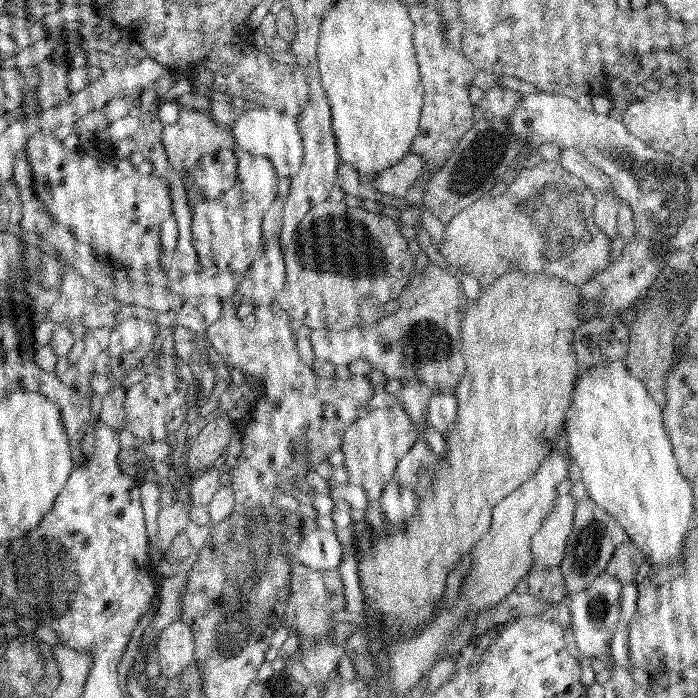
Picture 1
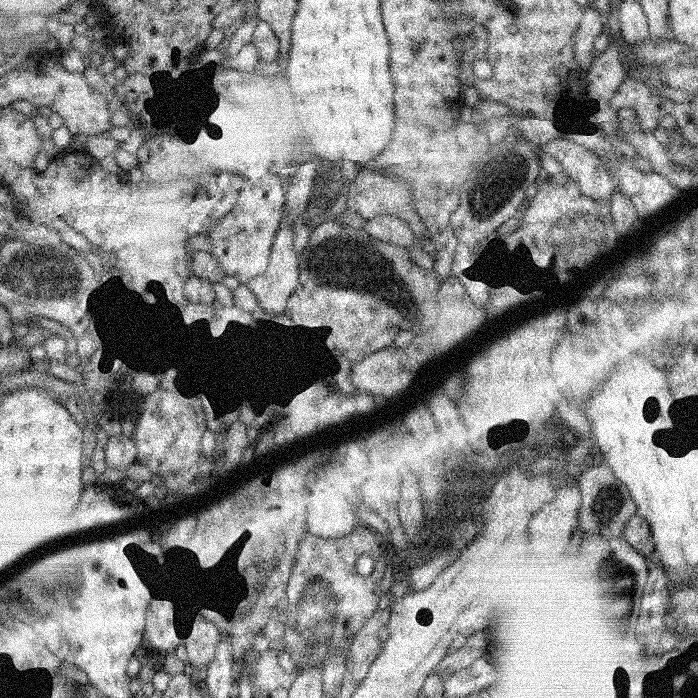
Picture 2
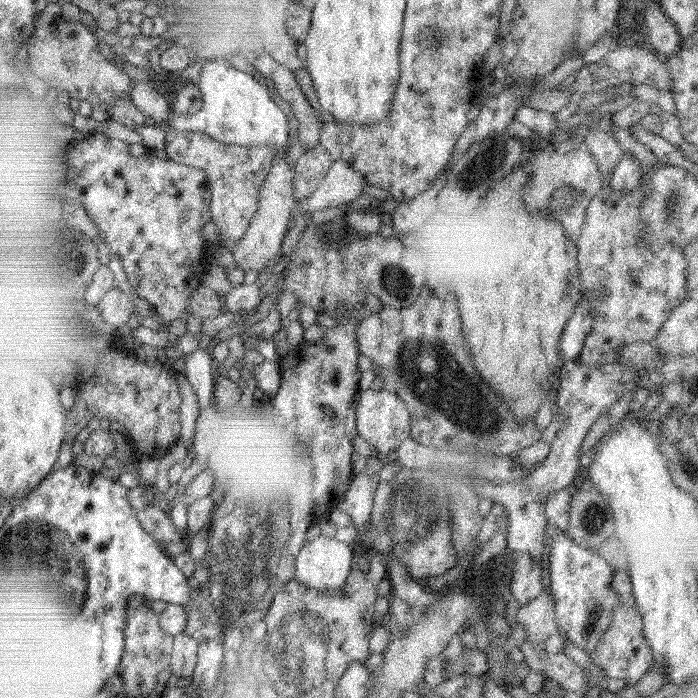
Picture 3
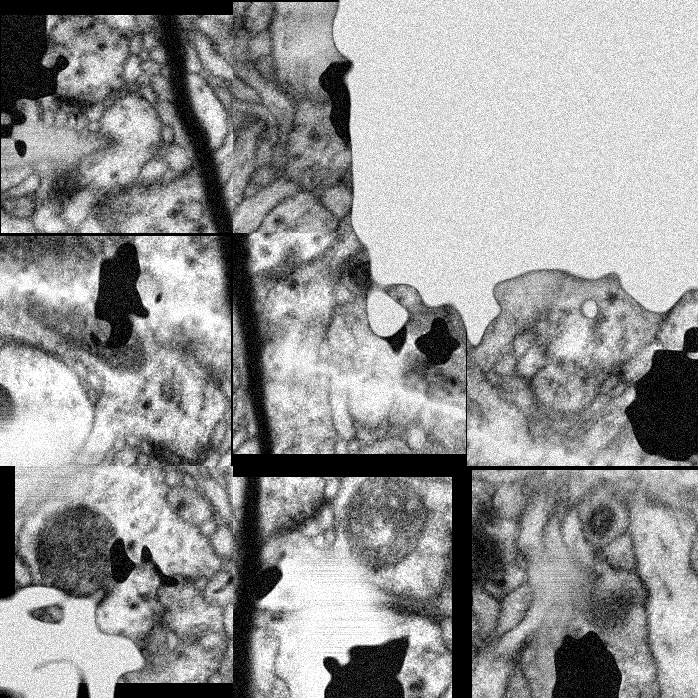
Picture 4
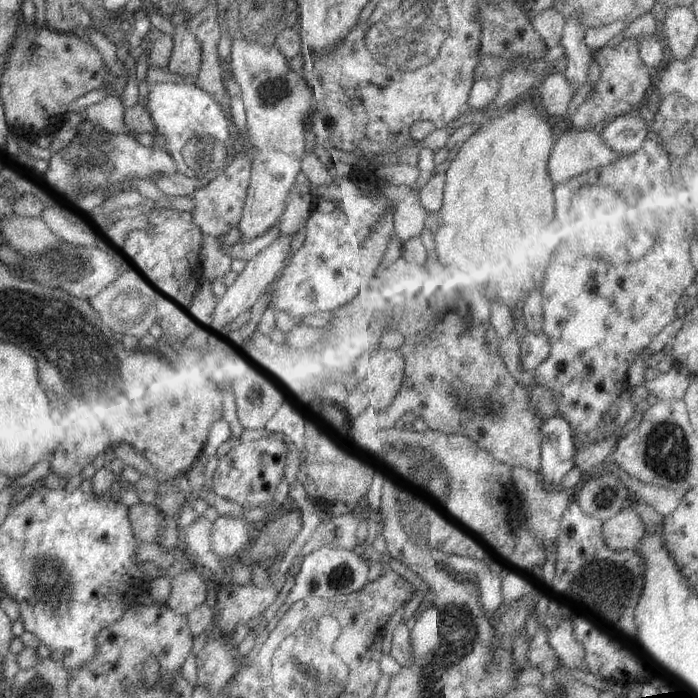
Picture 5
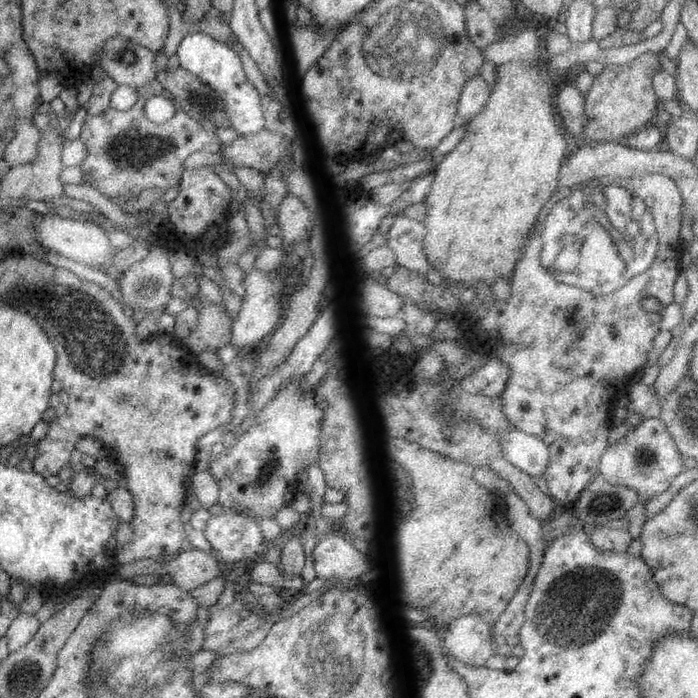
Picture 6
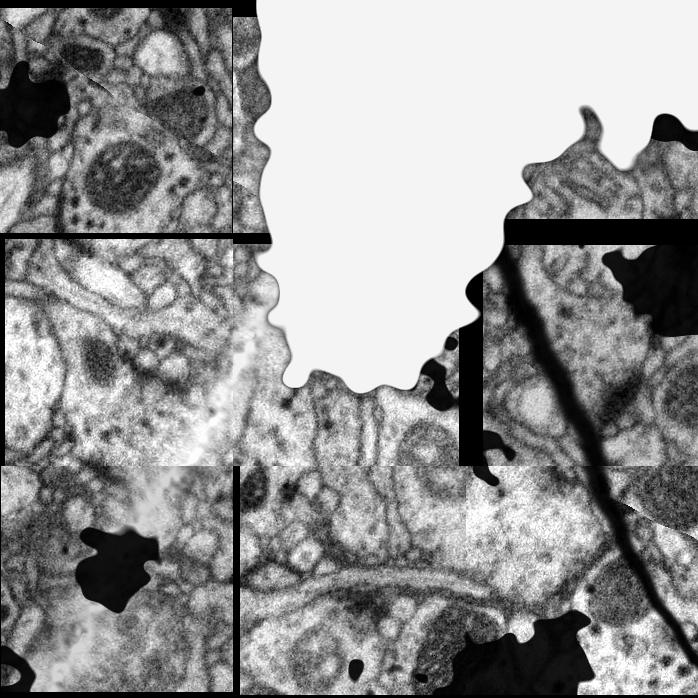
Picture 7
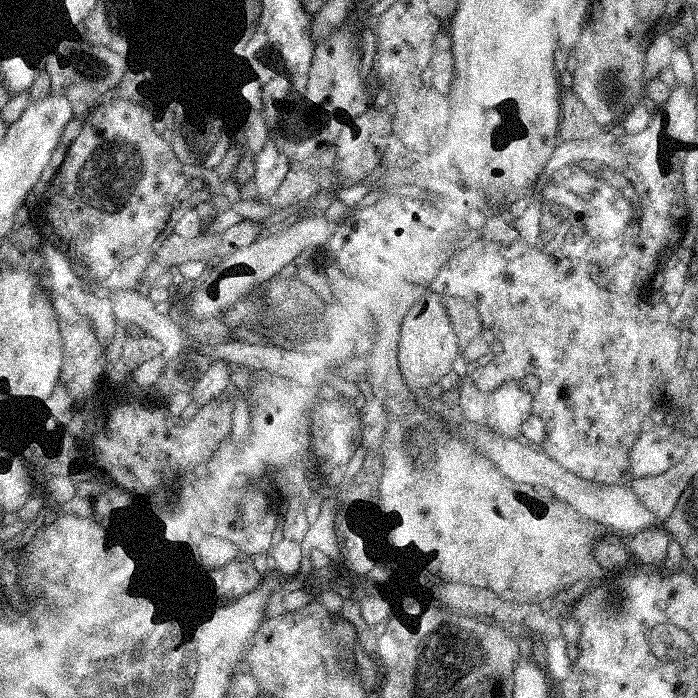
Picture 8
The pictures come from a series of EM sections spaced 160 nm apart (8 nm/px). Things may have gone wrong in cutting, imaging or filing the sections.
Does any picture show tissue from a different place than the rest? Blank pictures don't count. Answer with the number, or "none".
none

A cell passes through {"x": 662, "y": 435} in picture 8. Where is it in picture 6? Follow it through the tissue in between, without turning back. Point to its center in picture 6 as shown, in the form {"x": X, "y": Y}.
{"x": 647, "y": 460}

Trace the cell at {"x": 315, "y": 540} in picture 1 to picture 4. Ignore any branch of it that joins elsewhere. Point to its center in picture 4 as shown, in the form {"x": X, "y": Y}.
{"x": 284, "y": 585}

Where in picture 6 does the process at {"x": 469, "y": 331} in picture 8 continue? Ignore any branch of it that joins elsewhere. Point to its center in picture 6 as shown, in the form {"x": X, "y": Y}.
{"x": 371, "y": 300}

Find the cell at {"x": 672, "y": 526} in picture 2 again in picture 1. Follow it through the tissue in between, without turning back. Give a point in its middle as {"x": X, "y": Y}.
{"x": 616, "y": 434}

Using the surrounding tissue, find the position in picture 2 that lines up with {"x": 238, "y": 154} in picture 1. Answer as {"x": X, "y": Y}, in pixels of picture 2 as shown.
{"x": 217, "y": 172}

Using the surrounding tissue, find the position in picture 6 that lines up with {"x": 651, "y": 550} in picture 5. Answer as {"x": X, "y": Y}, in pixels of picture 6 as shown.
{"x": 639, "y": 562}

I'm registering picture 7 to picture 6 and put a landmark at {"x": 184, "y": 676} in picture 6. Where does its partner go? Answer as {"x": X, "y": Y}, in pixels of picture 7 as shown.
{"x": 178, "y": 671}

